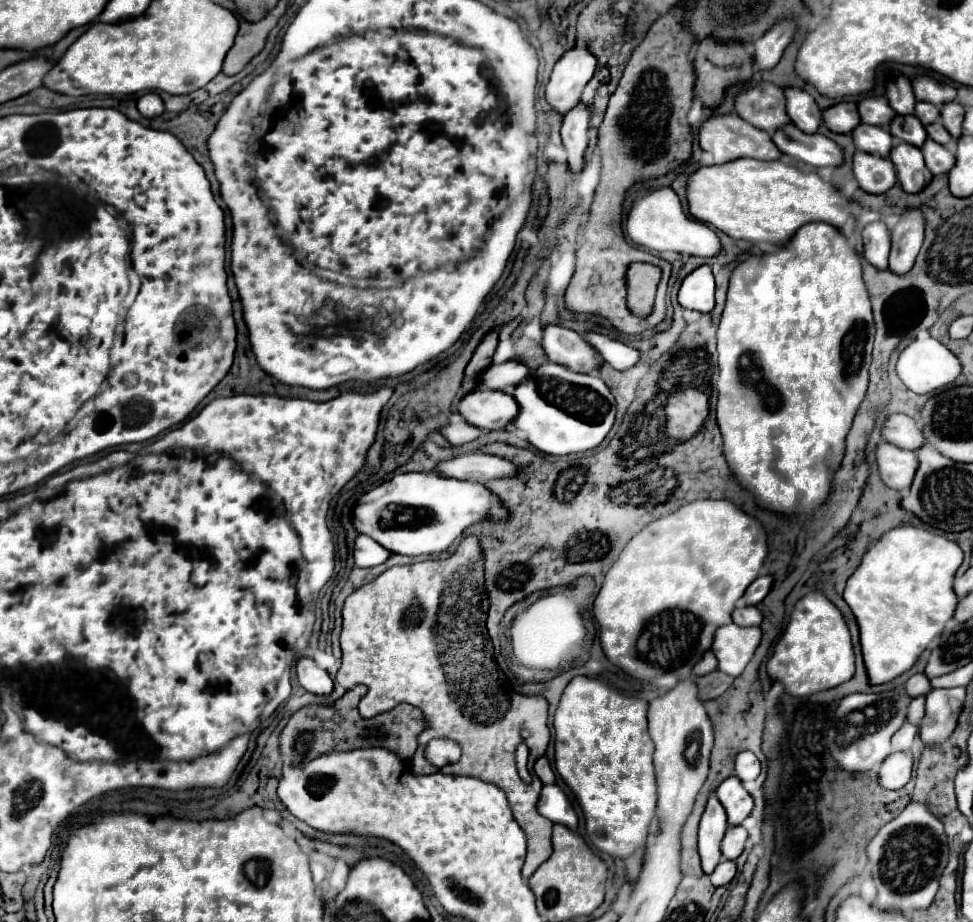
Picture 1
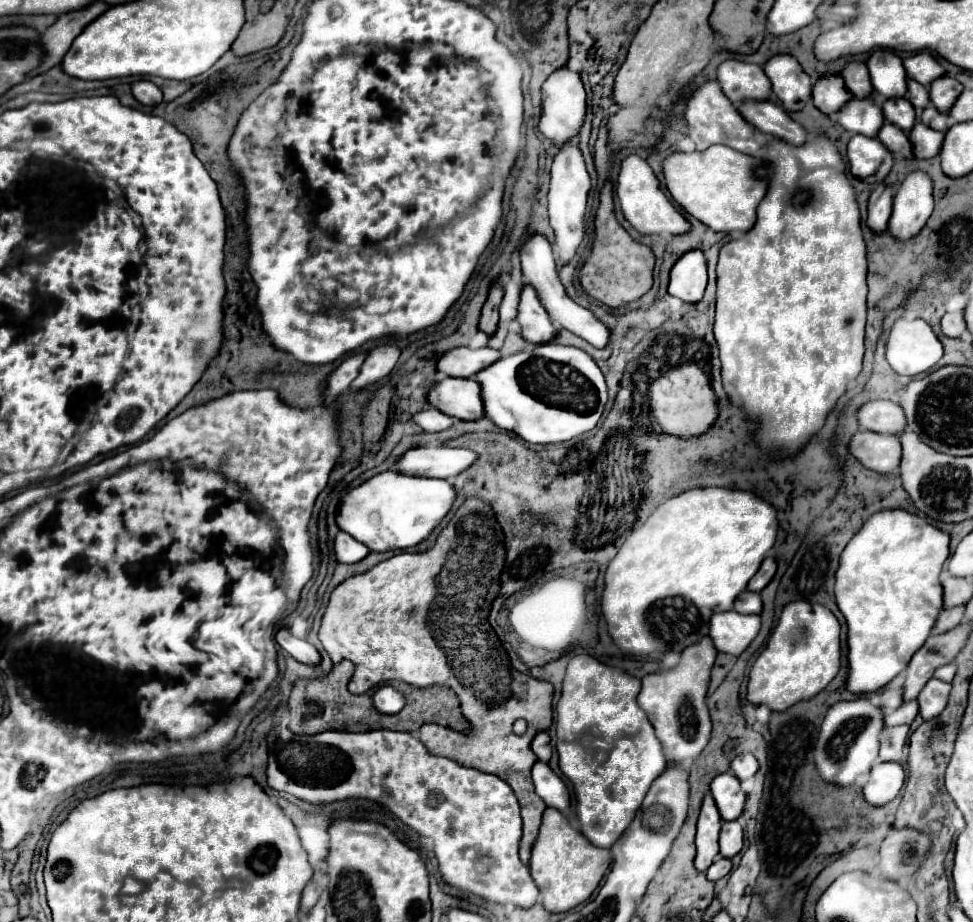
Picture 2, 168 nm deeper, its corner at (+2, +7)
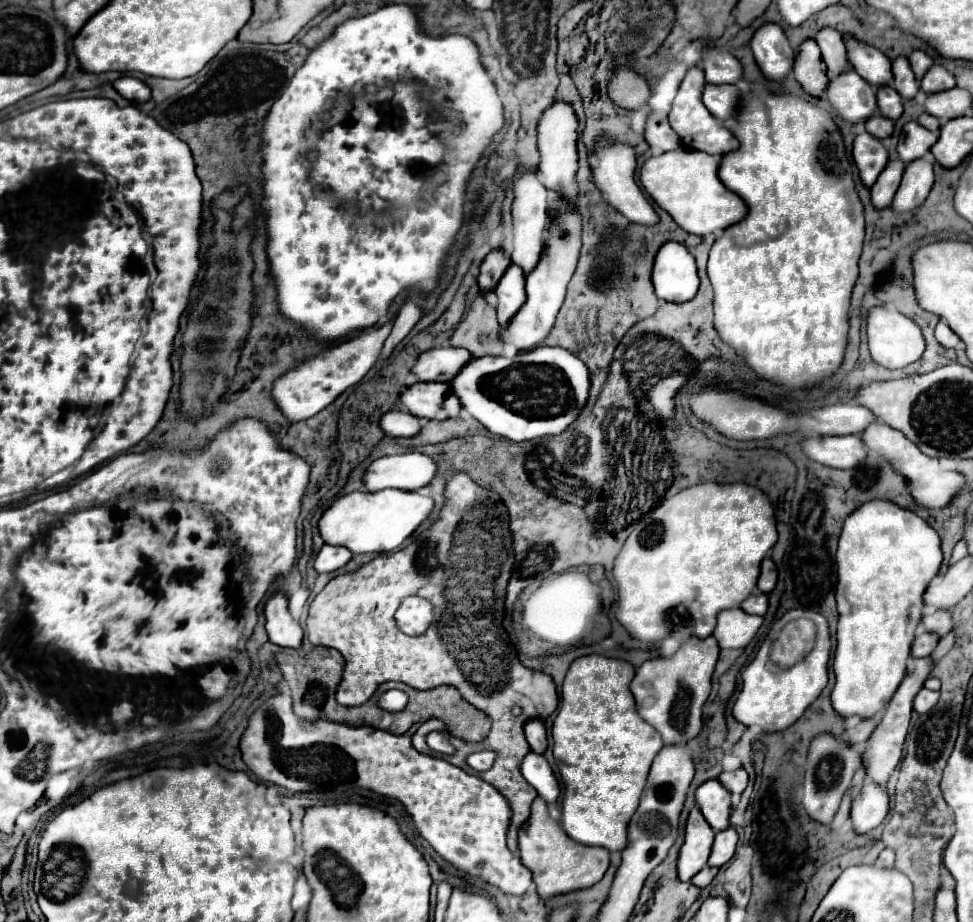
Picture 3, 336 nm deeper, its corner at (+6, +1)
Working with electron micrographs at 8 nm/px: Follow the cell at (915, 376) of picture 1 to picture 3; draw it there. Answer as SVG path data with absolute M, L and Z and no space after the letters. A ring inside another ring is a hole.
M874 306L868 310L864 322L866 322L868 350L876 364L894 370L894 368L904 368L922 356L922 350L926 346L922 338L922 330L918 330L918 326L910 322L910 318L898 314L898 310L886 306Z

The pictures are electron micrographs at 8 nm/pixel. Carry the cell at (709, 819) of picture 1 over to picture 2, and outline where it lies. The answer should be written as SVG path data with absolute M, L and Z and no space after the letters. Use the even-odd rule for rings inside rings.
M712 794L704 796L700 818L698 818L698 832L696 832L696 868L708 870L714 858L718 856L718 834L720 834L722 818L716 808Z

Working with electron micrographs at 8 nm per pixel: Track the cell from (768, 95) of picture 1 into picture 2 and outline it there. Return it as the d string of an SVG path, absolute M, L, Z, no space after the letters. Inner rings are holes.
M726 60L718 68L718 82L722 86L722 92L736 106L746 100L766 102L772 96L772 84L764 70L756 64Z

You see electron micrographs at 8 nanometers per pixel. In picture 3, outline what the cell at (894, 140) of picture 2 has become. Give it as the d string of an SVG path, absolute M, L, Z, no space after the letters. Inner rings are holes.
M872 114L866 122L864 122L864 128L866 128L866 132L870 132L872 136L876 136L876 138L888 138L890 134L892 134L892 130L894 130L894 126L892 126L892 120L890 118L884 118L882 114Z

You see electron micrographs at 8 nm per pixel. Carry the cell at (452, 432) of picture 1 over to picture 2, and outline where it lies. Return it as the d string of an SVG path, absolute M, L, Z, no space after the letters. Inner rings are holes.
M426 408L414 416L414 422L426 432L442 432L454 426L454 418L442 414L438 408Z

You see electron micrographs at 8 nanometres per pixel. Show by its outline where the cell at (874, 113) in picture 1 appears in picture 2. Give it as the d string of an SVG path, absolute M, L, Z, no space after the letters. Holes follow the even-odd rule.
M852 62L846 66L844 70L844 82L846 82L846 88L860 100L864 98L870 98L874 96L874 86L870 84L870 74L868 74L868 68L866 64L862 62Z

